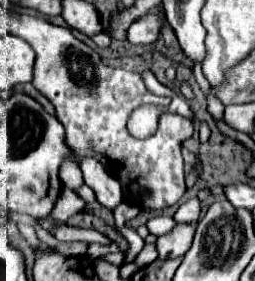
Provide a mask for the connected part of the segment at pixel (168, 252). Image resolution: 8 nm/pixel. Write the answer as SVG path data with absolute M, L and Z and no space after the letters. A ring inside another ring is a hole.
M178 223L170 233L158 237L156 241L158 257L170 259L184 255L194 241L194 233L196 233L196 223Z

